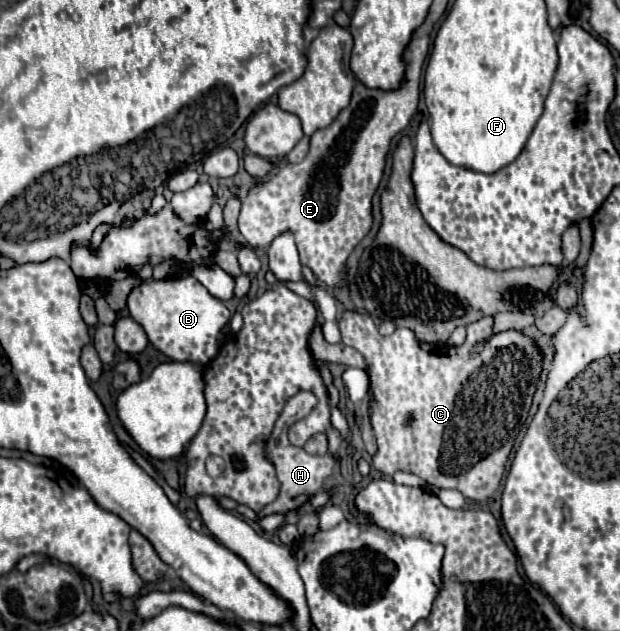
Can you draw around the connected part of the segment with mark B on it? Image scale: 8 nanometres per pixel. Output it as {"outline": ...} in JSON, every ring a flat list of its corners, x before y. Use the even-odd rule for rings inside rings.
{"outline":[[186,270,186,274,182,274,178,278,162,278,162,280,146,278,146,280,142,280,140,286,134,286,130,290,126,304,128,304,130,316,144,328,144,332,148,334,148,340,160,352,164,352,172,360,196,362,202,366,206,366,214,358,214,354,218,352,218,338,230,320,228,308,218,298,214,298,194,276,190,276,188,270]]}

